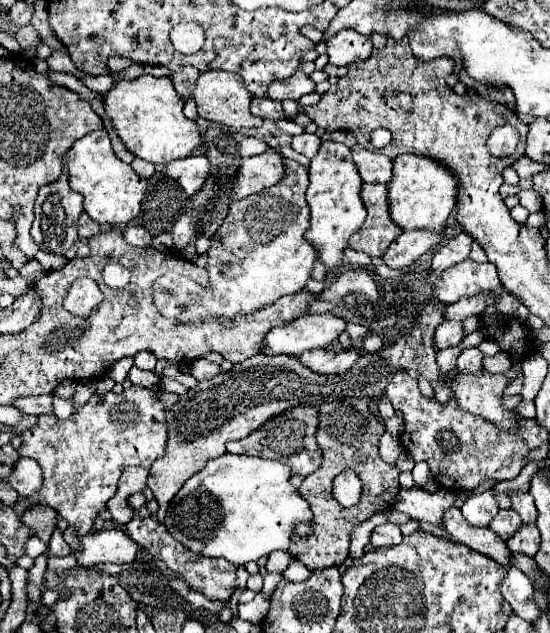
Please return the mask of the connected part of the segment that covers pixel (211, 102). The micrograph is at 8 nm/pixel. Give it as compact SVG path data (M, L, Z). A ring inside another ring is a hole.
M209 70L205 74L199 76L197 86L193 90L193 98L197 100L197 110L199 116L211 122L219 122L231 128L255 128L261 126L263 120L259 116L253 116L249 112L249 102L251 102L251 94L243 84L243 78L225 70Z

